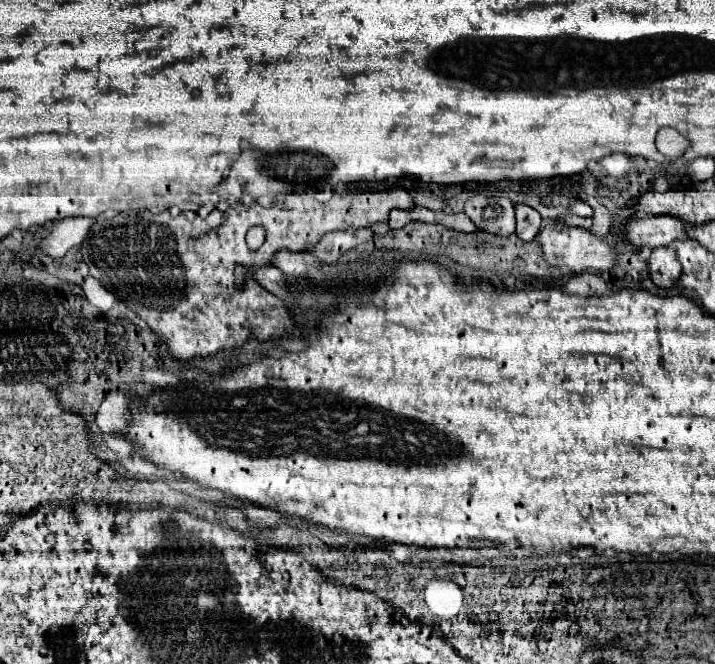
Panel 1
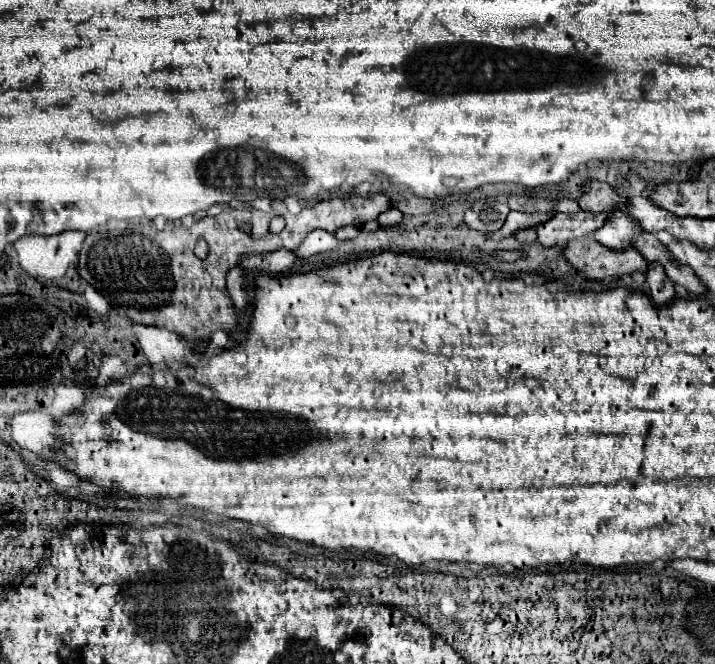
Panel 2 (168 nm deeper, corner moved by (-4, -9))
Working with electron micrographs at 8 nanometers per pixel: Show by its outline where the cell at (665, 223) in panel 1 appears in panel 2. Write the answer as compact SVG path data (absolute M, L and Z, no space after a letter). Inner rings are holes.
M614 211L612 215L608 215L606 223L592 233L592 237L610 249L628 249L632 247L630 239L640 231L640 225L630 219L630 215Z

